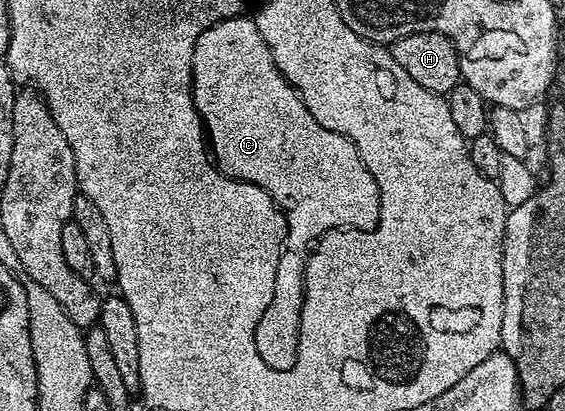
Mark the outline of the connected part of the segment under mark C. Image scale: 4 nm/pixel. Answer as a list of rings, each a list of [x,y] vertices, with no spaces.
[[[247,16],[226,18],[206,30],[202,30],[202,34],[198,34],[198,42],[194,42],[194,58],[192,59],[192,101],[197,114],[200,115],[206,144],[216,167],[232,180],[241,180],[266,190],[266,194],[270,194],[272,201],[280,207],[280,211],[284,214],[286,225],[284,248],[280,251],[278,266],[274,274],[274,294],[270,294],[270,306],[266,306],[262,318],[258,318],[258,326],[254,330],[254,346],[258,350],[258,358],[262,358],[262,362],[266,362],[266,366],[279,372],[285,372],[296,364],[300,349],[300,323],[302,322],[302,306],[304,305],[304,268],[308,265],[308,257],[316,241],[328,232],[346,228],[357,228],[359,232],[375,232],[380,224],[378,182],[374,182],[374,174],[370,174],[370,170],[366,170],[366,162],[362,162],[354,142],[350,142],[342,134],[334,134],[334,130],[326,130],[326,126],[318,126],[314,114],[310,114],[310,110],[304,104],[304,97],[292,87],[291,82],[278,70],[270,46],[266,46],[266,38],[262,38],[262,34],[258,34],[258,26],[254,26],[252,19]]]

